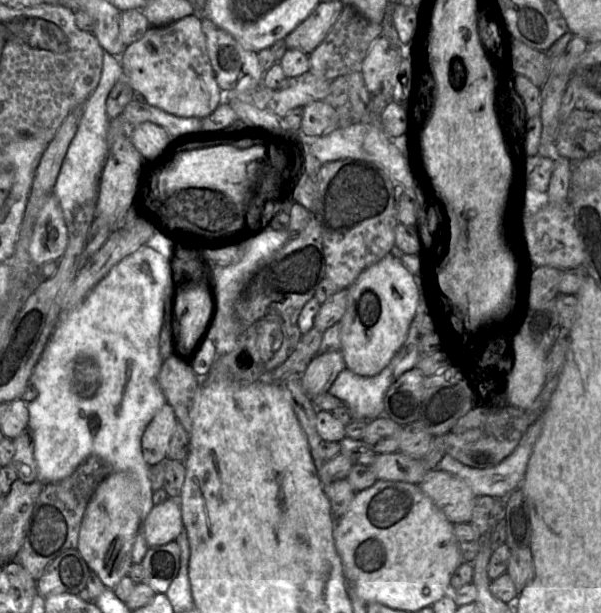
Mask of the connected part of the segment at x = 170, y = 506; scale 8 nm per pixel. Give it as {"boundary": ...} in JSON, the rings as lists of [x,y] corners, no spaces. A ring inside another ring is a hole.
{"boundary":[[[168,498],[161,504],[154,505],[142,521],[142,529],[149,548],[174,541],[183,531],[178,499]]]}

